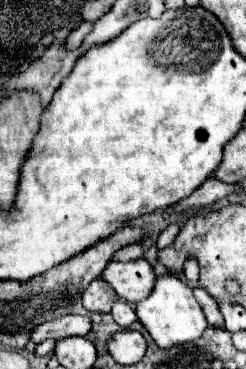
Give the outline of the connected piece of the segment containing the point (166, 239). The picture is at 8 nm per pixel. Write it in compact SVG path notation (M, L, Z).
M170 224L170 226L158 236L158 248L166 248L166 246L170 246L170 244L174 242L174 232L178 232L178 230L180 230L180 226Z

